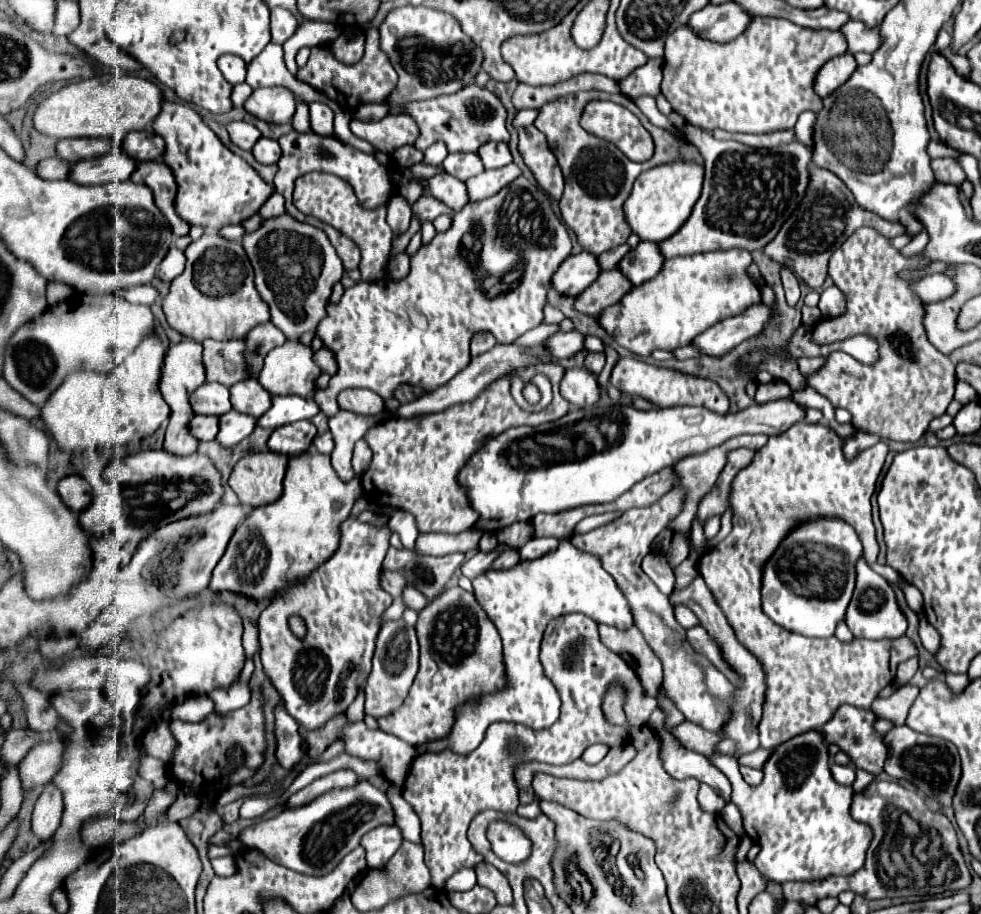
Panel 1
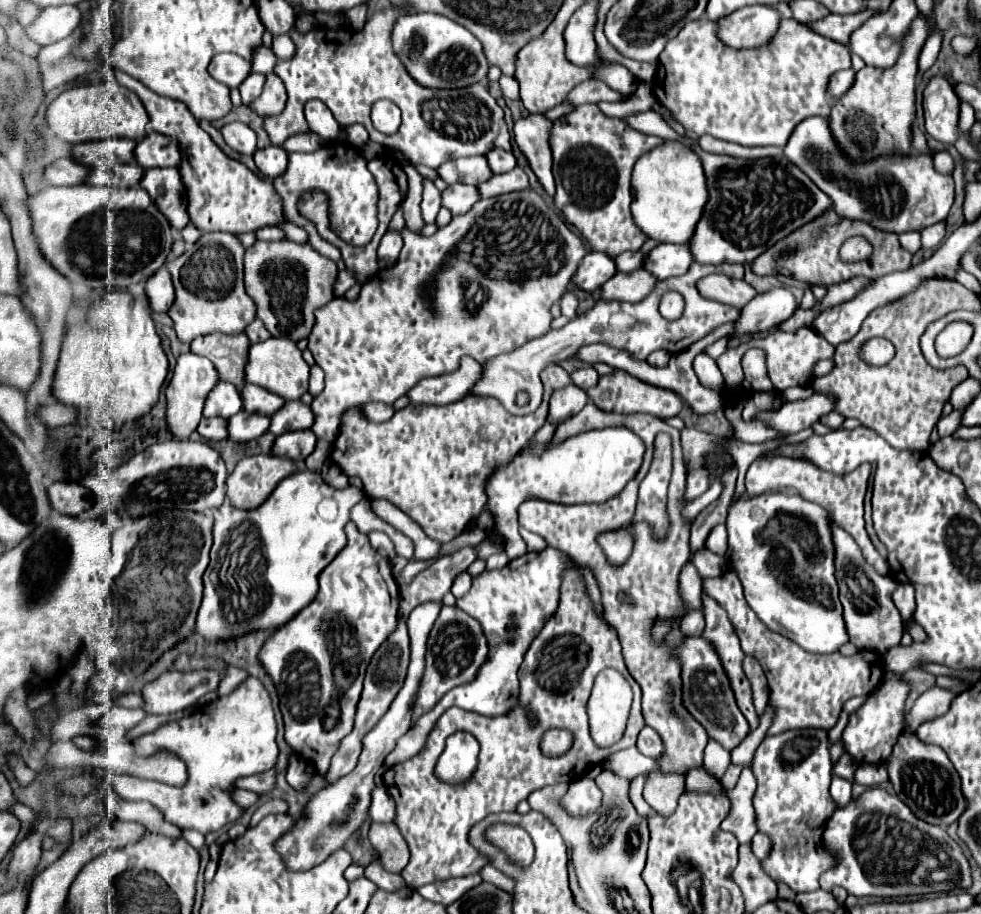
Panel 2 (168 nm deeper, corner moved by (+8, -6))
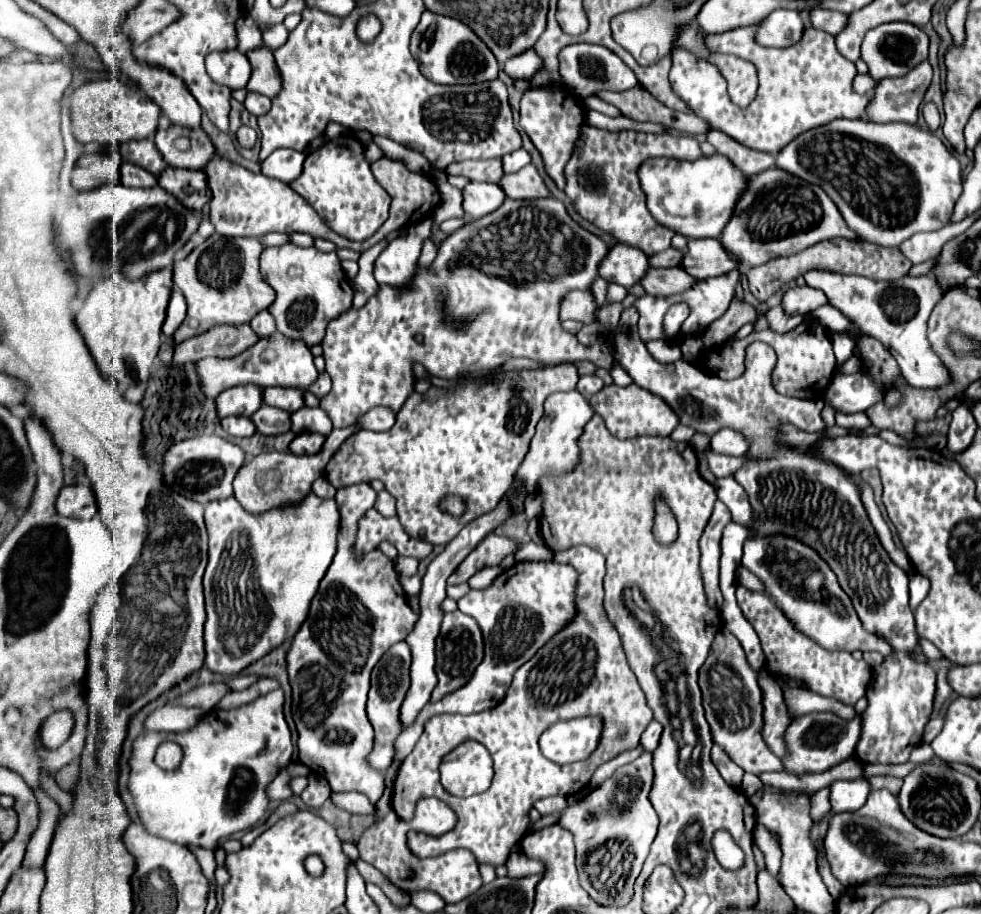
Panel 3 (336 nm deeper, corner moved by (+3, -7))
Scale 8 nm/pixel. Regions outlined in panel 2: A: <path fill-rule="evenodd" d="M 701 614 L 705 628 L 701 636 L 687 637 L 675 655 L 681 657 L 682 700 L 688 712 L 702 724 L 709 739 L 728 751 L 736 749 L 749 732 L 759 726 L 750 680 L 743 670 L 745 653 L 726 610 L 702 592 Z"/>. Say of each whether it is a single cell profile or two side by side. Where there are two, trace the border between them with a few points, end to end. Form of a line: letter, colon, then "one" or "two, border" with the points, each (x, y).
A: two, border (701, 636), (708, 640), (717, 652), (722, 668), (729, 679), (736, 705), (751, 730)

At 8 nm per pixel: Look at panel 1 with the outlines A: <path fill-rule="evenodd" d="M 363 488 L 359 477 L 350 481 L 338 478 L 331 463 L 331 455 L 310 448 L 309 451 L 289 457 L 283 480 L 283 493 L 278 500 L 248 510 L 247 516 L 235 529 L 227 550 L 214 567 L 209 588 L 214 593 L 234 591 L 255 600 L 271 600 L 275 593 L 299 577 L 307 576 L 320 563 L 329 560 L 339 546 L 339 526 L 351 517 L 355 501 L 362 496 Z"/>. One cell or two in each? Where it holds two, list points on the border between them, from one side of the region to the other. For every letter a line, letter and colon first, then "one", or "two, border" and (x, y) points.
A: one

